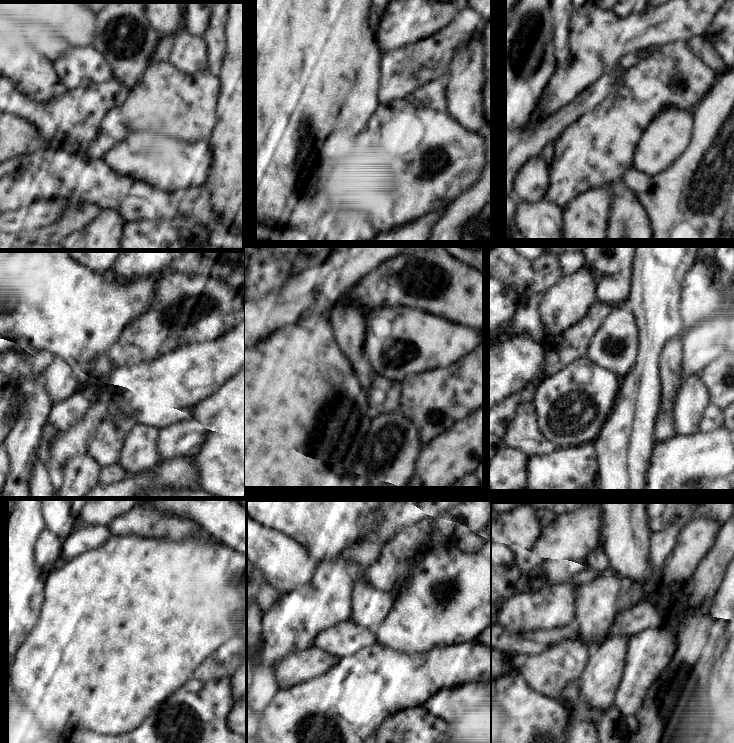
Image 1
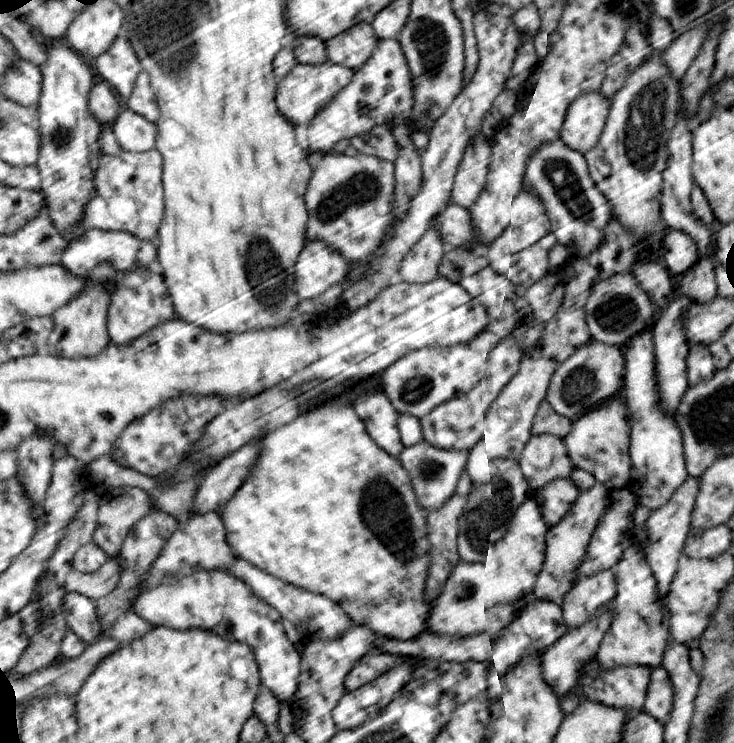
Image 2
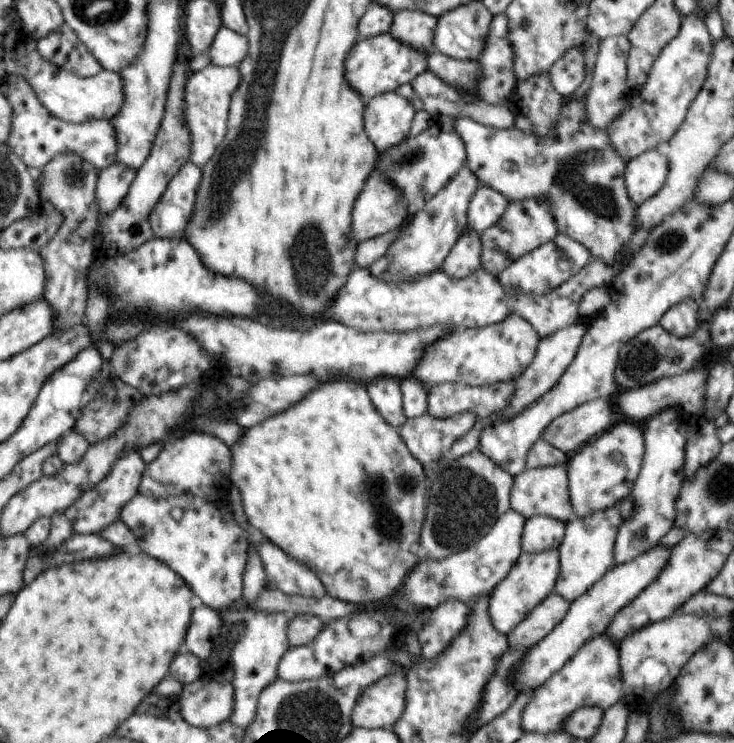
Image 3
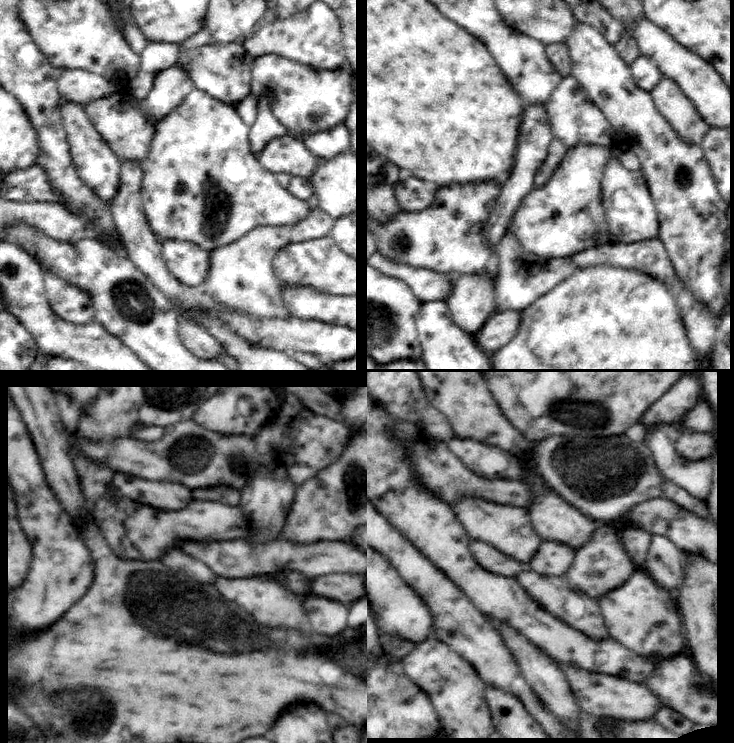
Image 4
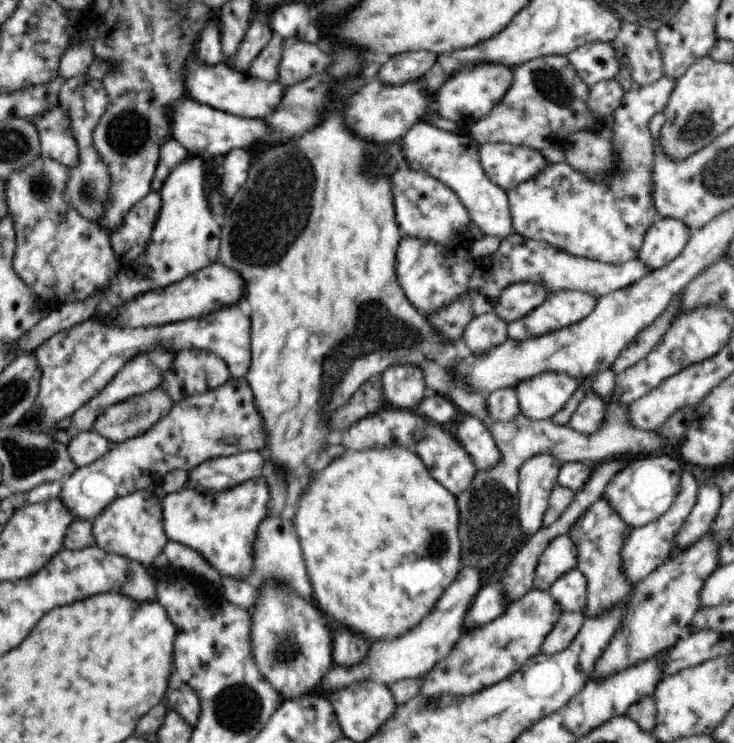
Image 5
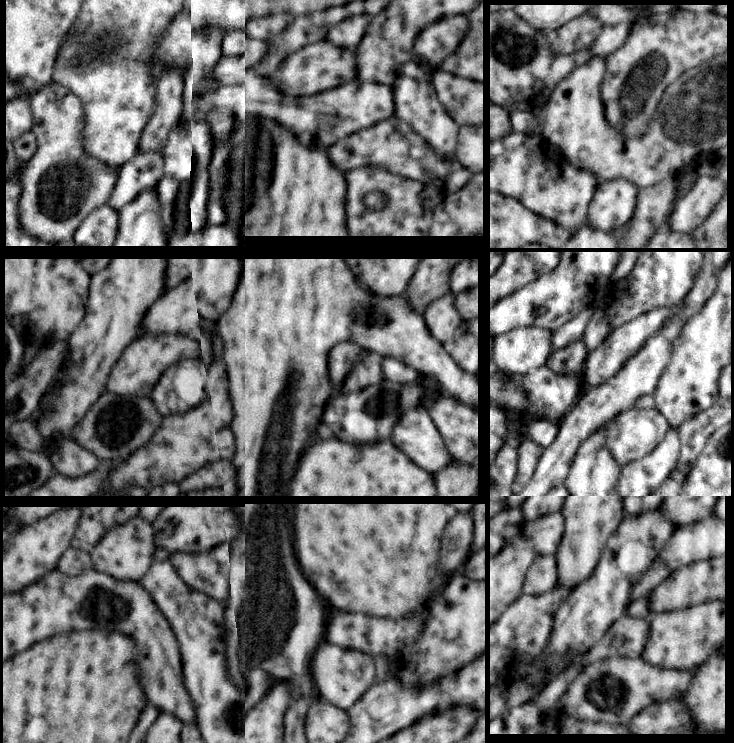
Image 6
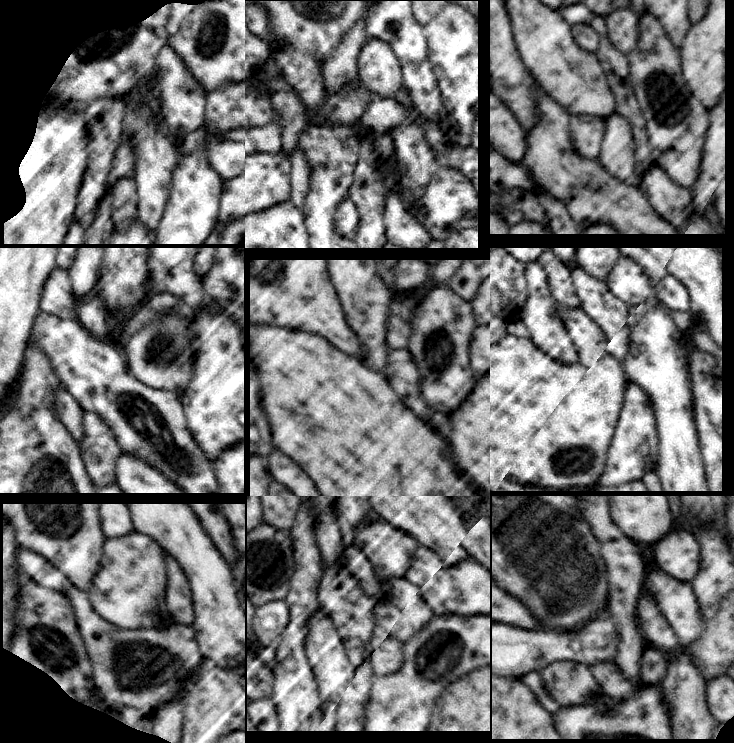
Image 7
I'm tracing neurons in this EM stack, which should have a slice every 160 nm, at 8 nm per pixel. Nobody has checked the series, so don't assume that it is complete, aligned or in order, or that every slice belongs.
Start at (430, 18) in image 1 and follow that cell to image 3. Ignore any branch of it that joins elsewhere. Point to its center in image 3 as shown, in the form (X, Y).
(377, 66)

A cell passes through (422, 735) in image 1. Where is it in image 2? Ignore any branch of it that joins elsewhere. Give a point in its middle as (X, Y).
(462, 735)

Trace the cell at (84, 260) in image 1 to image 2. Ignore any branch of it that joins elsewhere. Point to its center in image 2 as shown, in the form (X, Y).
(80, 328)

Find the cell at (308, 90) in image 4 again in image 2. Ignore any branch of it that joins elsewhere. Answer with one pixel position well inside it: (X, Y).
(352, 49)

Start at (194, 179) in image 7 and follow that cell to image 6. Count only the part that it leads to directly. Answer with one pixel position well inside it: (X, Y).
(358, 105)

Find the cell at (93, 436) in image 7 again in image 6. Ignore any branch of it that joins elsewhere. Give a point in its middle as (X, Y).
(145, 173)

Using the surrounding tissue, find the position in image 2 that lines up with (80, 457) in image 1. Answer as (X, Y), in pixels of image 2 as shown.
(90, 553)

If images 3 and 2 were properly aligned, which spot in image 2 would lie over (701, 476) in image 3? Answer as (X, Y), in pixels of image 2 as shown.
(709, 408)

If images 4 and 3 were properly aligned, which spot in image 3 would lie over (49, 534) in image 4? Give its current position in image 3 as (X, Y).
(145, 319)

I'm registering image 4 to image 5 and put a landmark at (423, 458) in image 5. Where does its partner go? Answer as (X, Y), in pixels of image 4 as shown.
(659, 403)

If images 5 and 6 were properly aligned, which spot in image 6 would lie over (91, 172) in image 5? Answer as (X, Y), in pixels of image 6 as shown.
(59, 178)

